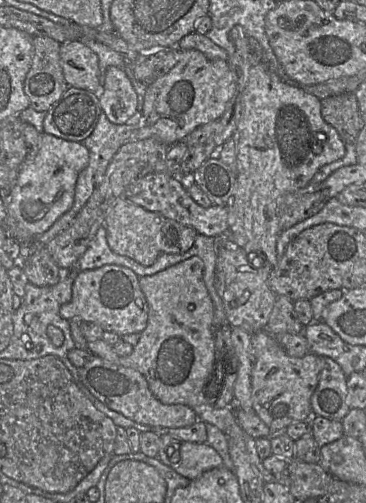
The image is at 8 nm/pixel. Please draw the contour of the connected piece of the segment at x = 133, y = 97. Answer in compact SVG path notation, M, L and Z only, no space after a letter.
M110 66L106 69L98 96L102 112L114 124L127 123L137 112L137 93L121 68Z

